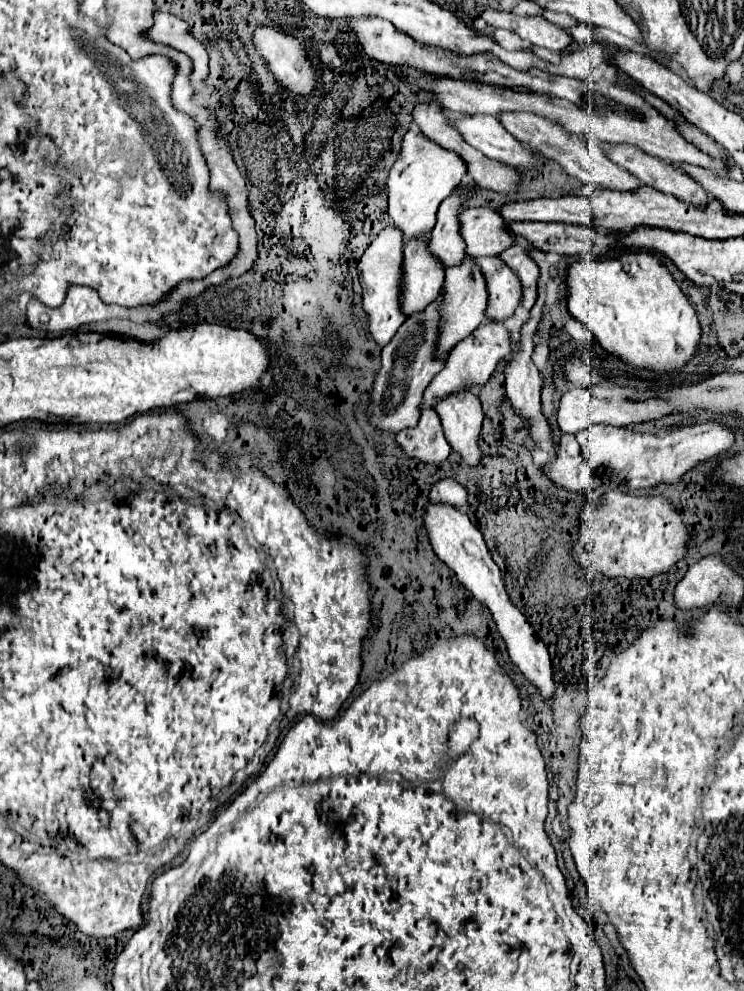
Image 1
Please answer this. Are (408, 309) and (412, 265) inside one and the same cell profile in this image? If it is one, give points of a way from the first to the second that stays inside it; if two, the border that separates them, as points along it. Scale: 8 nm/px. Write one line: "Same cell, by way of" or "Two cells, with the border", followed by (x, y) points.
Same cell, by way of (417, 287)

